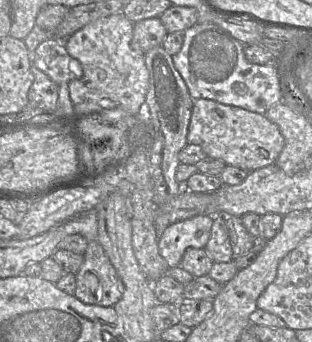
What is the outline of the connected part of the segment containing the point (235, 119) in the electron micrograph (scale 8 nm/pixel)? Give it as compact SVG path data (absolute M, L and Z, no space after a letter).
M196 99L188 128L187 143L199 145L208 157L220 159L246 171L275 164L284 147L278 126L265 115L211 99Z

